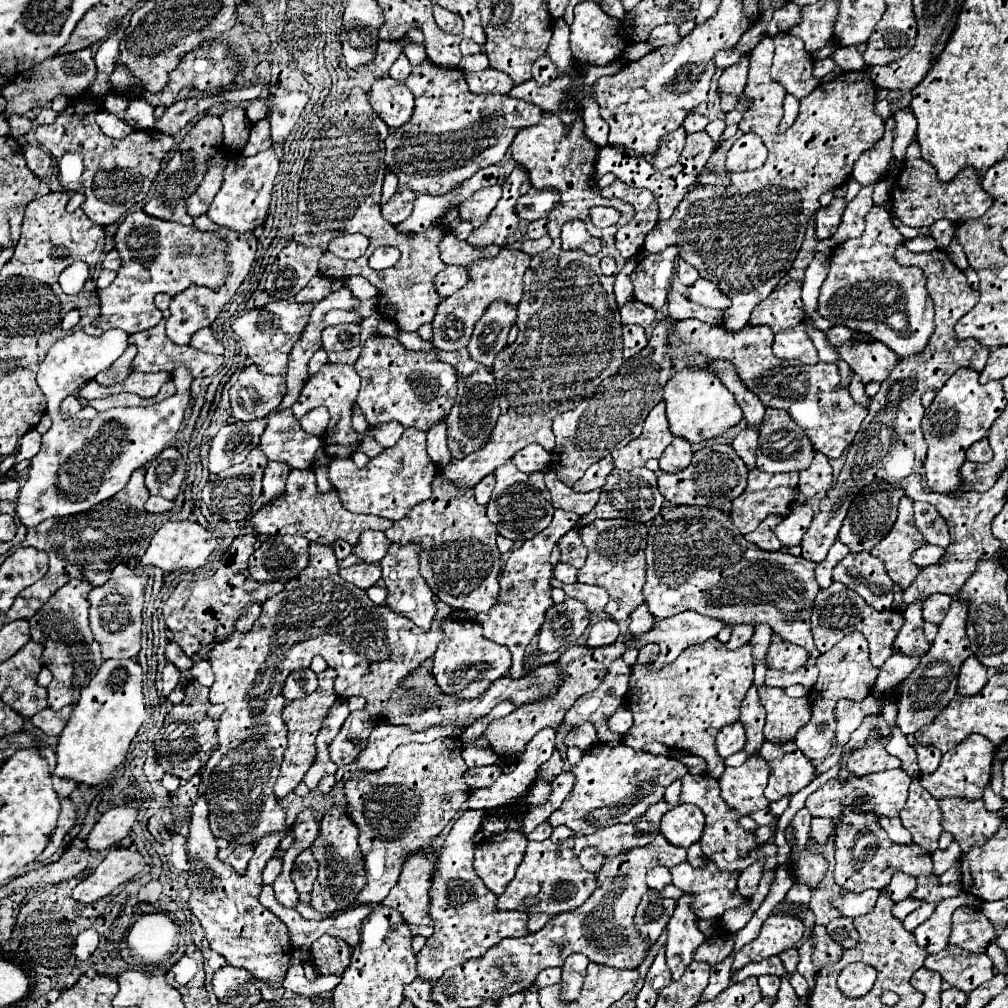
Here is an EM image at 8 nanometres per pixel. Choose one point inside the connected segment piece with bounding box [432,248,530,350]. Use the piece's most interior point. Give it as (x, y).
(502, 278)

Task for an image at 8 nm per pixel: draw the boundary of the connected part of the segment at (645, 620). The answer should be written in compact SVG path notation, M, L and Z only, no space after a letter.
M646 604L638 606L638 610L632 612L632 616L630 616L630 634L628 634L628 640L634 640L640 634L648 632L652 622L654 622L654 616L648 612L648 606Z

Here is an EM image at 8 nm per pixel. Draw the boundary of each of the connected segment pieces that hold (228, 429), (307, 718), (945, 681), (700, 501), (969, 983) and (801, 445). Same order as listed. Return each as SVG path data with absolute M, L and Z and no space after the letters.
M256 418L250 422L234 422L234 424L224 426L212 438L208 470L212 474L218 474L234 464L244 462L248 452L254 446L258 446L264 428L266 428L264 418Z
M326 668L324 672L318 674L318 688L312 694L298 698L298 700L292 700L284 708L284 722L288 726L288 748L284 752L282 768L280 768L280 774L278 774L278 780L276 780L276 796L278 798L284 798L286 794L290 794L298 786L298 782L304 778L304 774L308 772L308 768L312 766L312 762L316 758L314 738L320 730L322 718L328 714L328 708L336 702L334 678L336 678L336 670Z
M954 600L950 604L950 610L946 618L940 624L938 636L932 642L932 648L922 656L918 668L900 682L900 698L898 698L898 726L902 734L906 736L908 744L916 750L918 754L918 764L922 772L934 772L938 768L942 752L938 752L936 746L922 746L916 740L916 732L922 726L930 726L934 718L942 712L944 706L956 696L956 680L962 662L972 654L970 642L966 638L966 602Z
M718 444L718 446L702 446L700 450L696 450L692 462L684 470L676 474L662 472L658 476L658 488L666 498L666 502L672 506L698 504L698 506L722 508L726 502L732 502L744 492L746 478L748 468L742 462L742 458L738 458L734 448L730 444Z
M958 946L930 954L924 968L938 972L950 986L962 992L972 992L982 982L994 978L994 964L988 954L970 954Z
M766 408L764 420L760 424L760 438L758 438L758 450L756 450L756 468L764 472L802 472L810 466L810 460L814 456L814 448L810 446L806 432L790 418L788 412L778 408Z

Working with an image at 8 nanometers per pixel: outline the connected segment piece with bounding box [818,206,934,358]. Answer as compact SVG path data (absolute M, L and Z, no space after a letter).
M874 206L866 214L866 230L860 238L840 244L830 258L830 272L822 284L818 312L834 326L842 324L874 336L890 346L898 358L920 354L934 334L934 304L926 292L926 278L916 266L902 266L894 258L904 236L894 226L886 208Z

